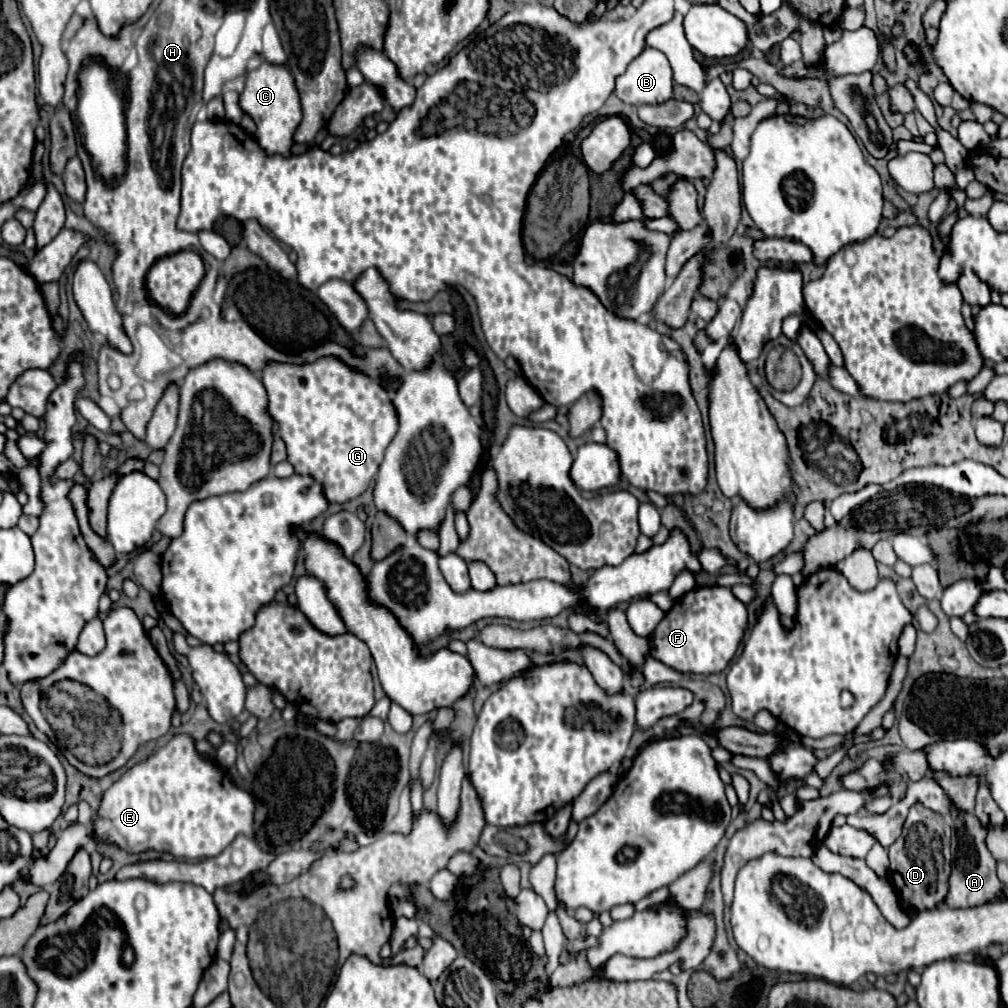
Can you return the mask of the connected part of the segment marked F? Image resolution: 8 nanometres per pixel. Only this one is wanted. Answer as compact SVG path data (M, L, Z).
M695 588L675 602L675 606L665 614L665 618L651 634L649 642L653 648L653 656L673 670L717 674L735 656L737 646L747 630L747 624L747 606L737 600L729 588Z

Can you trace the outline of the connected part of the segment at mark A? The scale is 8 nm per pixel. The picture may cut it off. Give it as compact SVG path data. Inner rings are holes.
M951 806L951 812L947 814L949 824L953 828L953 872L949 880L949 894L947 894L947 906L951 908L971 908L981 906L993 900L1003 900L1003 884L999 882L995 868L997 860L985 846L987 828L979 824L979 818L973 812L957 810L957 806Z

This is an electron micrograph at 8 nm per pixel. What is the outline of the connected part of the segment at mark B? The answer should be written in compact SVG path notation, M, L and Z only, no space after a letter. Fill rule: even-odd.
M645 48L617 78L615 94L633 106L663 104L673 98L673 72L667 56L655 48Z

